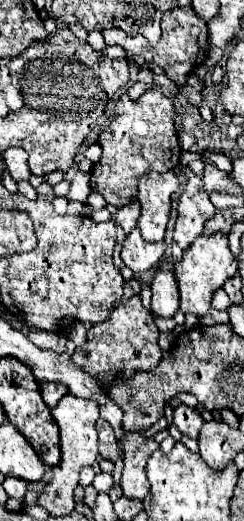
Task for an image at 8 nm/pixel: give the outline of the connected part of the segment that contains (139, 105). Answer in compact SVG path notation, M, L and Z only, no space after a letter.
M146 90L138 100L130 100L126 94L114 106L114 118L102 128L98 144L102 158L92 166L90 188L100 192L104 200L116 208L130 204L138 196L138 180L146 172L168 172L180 162L178 134L172 124L176 110L172 100L160 90Z

